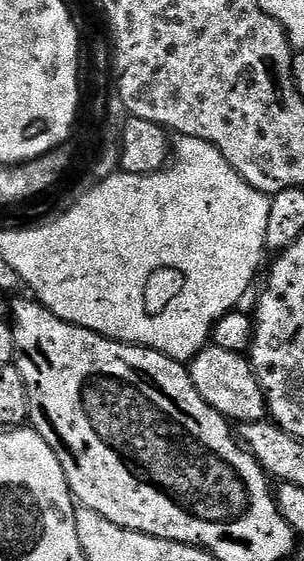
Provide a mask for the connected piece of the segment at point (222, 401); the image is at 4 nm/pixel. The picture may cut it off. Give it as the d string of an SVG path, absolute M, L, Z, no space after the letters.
M210 344L200 354L188 362L187 368L191 375L191 383L195 383L195 391L207 399L219 415L223 415L230 423L255 424L267 417L265 392L253 371L253 362L248 356L223 351L219 346Z

